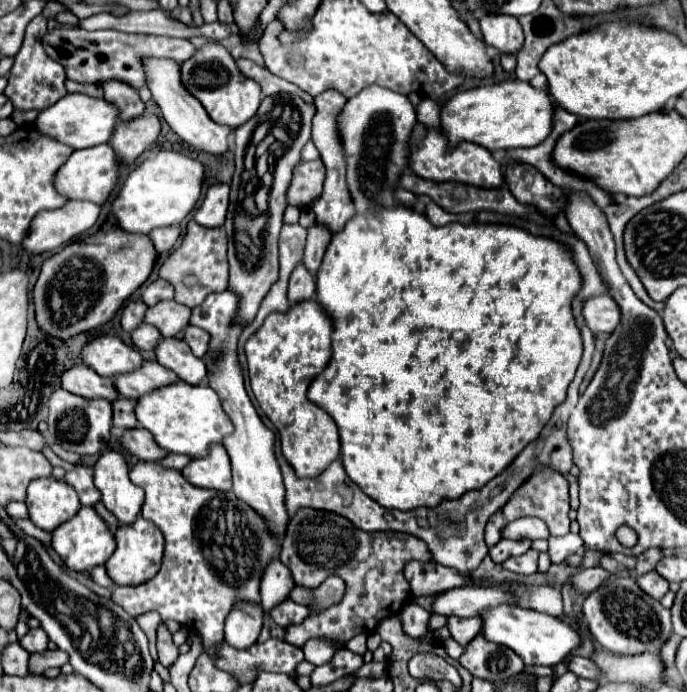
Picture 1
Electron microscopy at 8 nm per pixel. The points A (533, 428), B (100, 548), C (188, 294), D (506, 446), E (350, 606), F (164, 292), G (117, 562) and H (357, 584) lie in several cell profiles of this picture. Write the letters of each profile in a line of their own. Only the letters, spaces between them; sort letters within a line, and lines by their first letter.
A D
B
C
E H
F
G

